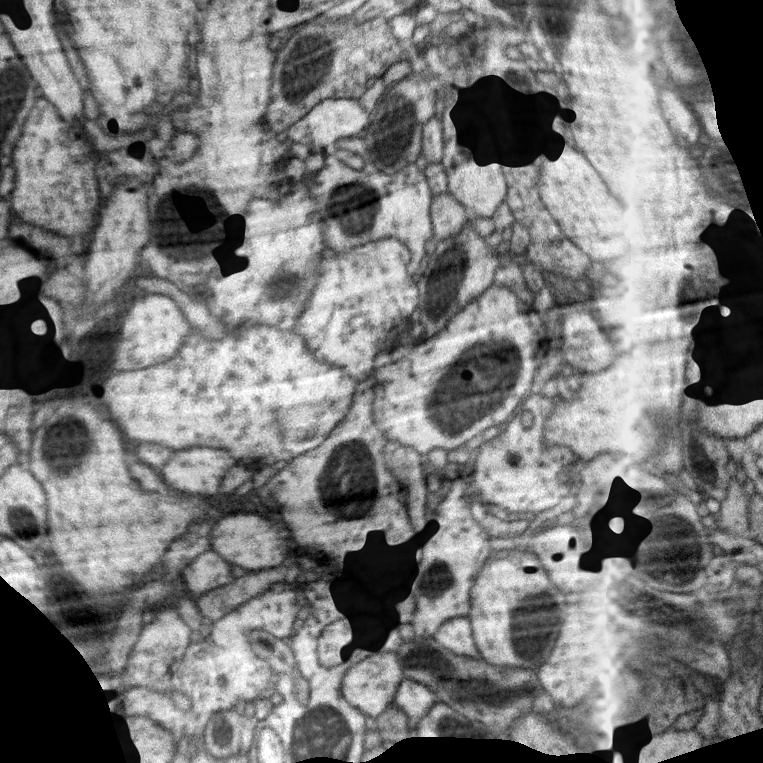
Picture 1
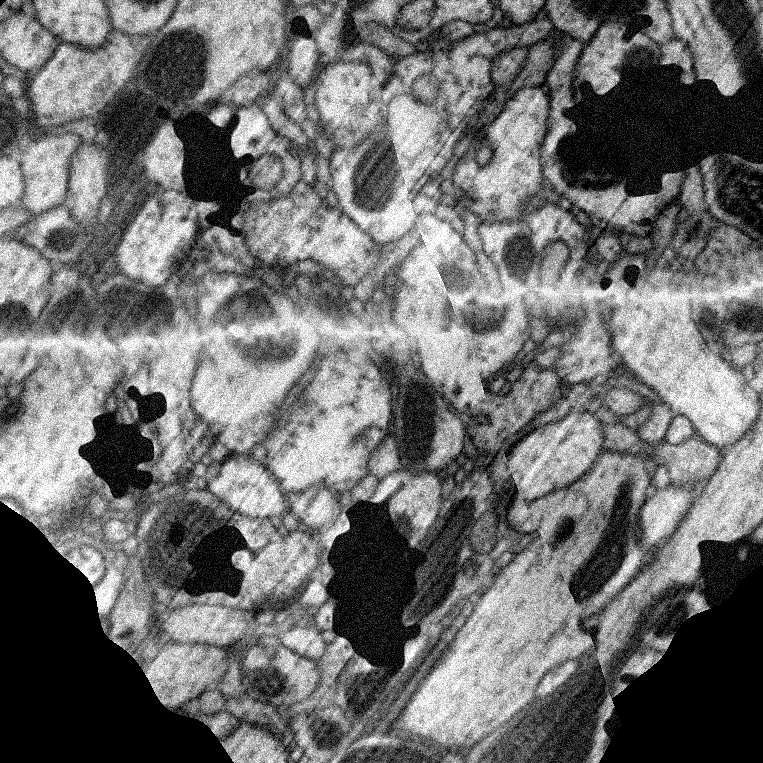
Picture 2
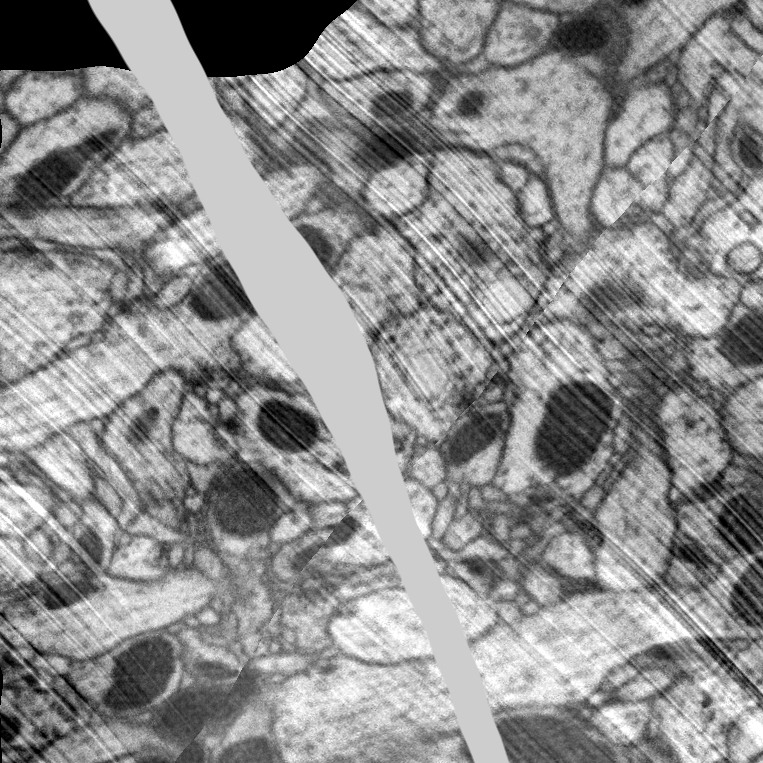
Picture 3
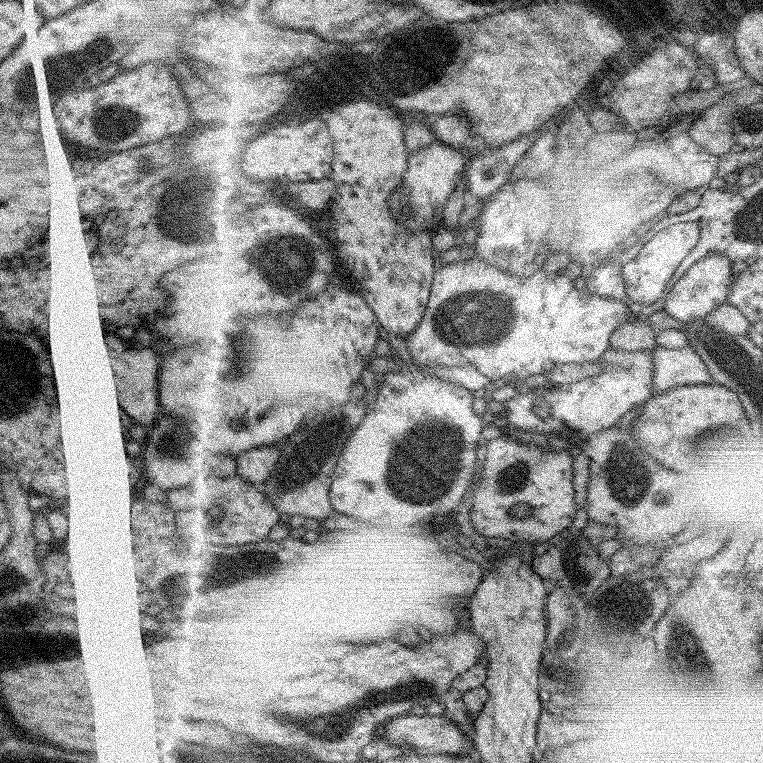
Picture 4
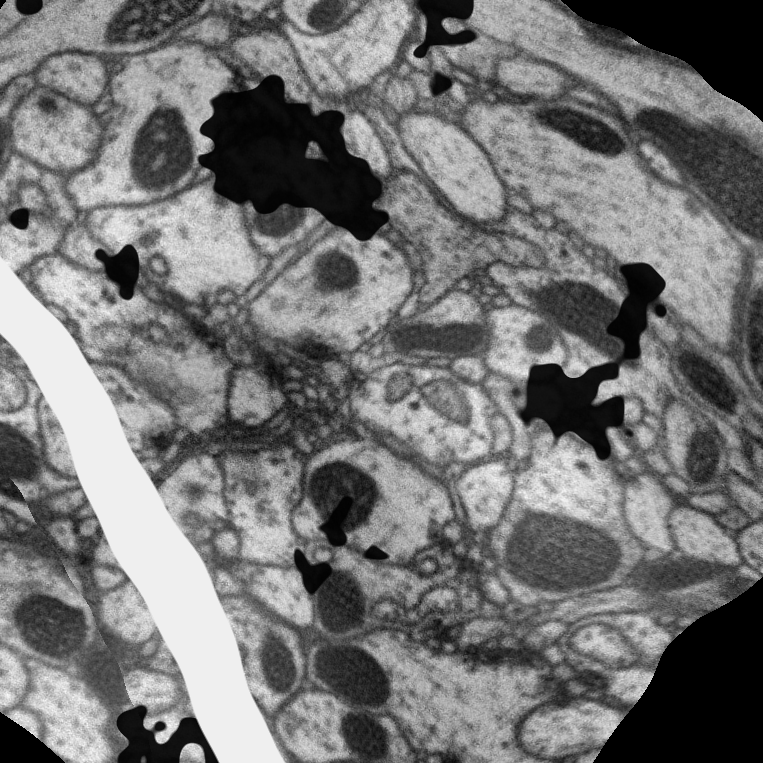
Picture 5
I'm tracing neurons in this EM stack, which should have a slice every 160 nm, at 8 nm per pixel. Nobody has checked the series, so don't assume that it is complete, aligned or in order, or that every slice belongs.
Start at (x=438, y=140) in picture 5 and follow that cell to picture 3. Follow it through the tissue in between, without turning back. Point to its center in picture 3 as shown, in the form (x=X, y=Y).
(x=392, y=626)

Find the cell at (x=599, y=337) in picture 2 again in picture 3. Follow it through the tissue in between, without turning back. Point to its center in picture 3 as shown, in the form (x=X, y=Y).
(x=566, y=555)

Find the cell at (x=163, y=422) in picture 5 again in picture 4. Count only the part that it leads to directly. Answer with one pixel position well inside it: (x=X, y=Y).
(x=514, y=228)

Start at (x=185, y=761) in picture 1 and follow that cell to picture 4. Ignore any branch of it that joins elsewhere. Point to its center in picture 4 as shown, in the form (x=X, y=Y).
(x=711, y=129)

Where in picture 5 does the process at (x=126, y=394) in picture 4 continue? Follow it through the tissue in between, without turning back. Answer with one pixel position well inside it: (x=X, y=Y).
(x=483, y=488)

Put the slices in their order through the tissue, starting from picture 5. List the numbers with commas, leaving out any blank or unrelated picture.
5, 2, 4, 1, 3

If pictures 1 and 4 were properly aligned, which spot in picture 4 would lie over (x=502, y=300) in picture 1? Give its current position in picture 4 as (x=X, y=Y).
(x=367, y=497)

